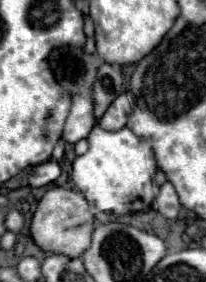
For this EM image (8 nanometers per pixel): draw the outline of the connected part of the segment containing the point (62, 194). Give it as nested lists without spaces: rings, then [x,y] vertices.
[[[52,186],[46,190],[42,200],[38,202],[38,208],[32,216],[30,232],[32,232],[34,242],[42,250],[48,250],[54,254],[66,254],[70,258],[74,258],[74,256],[78,258],[90,246],[92,232],[94,232],[94,214],[92,214],[90,204],[86,202],[86,198],[80,192],[76,192],[72,188]]]

